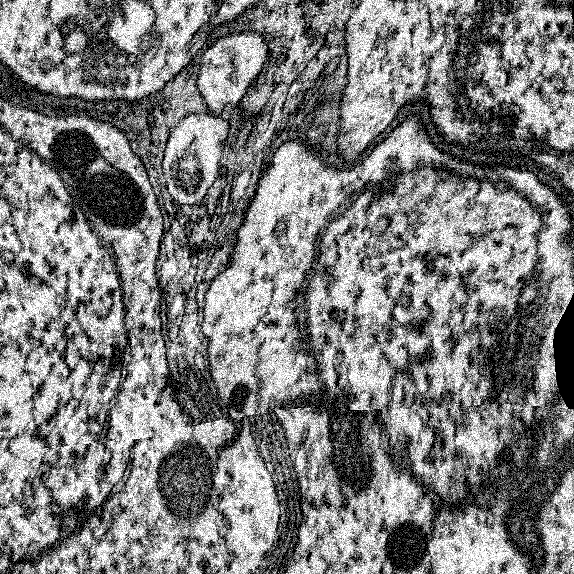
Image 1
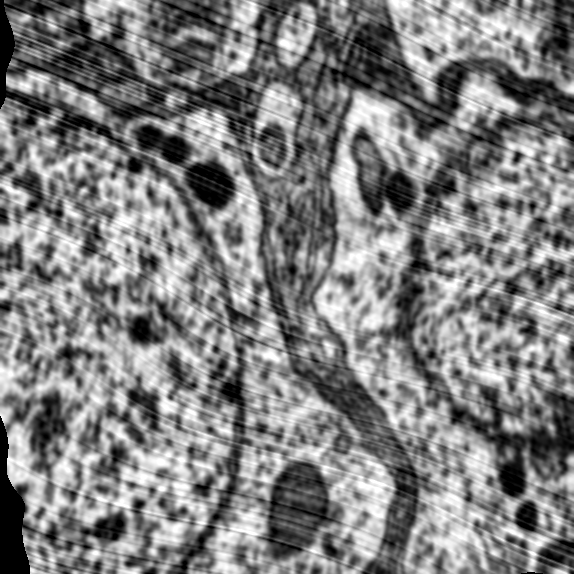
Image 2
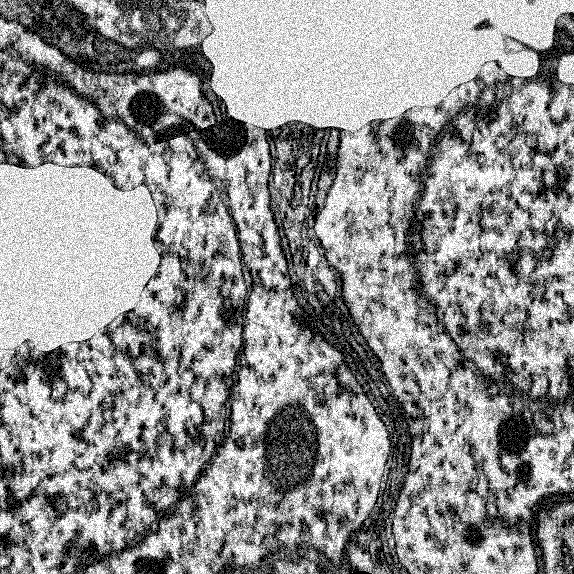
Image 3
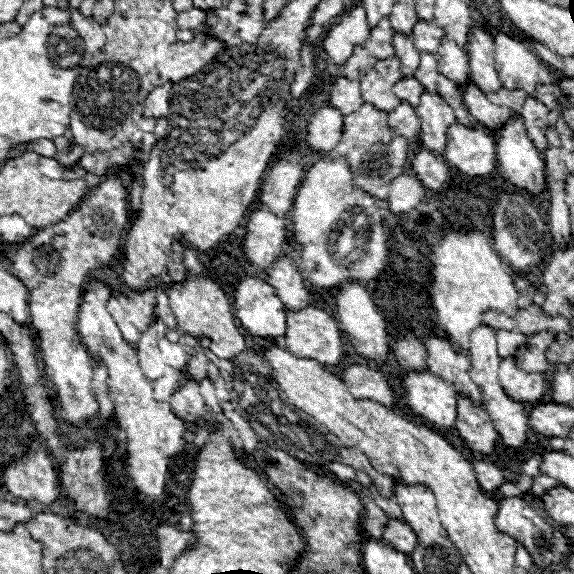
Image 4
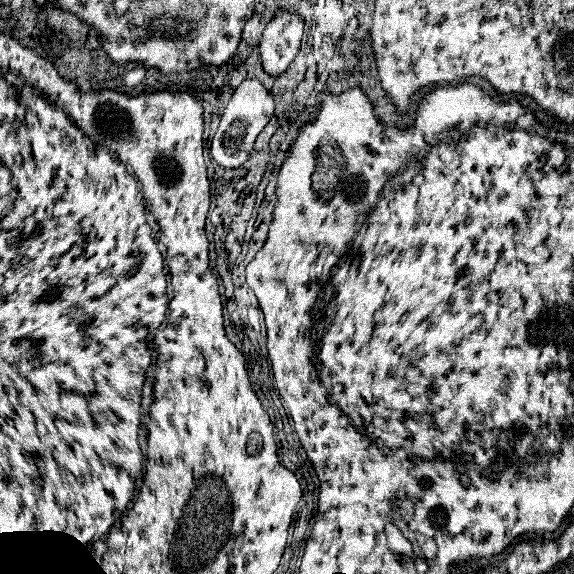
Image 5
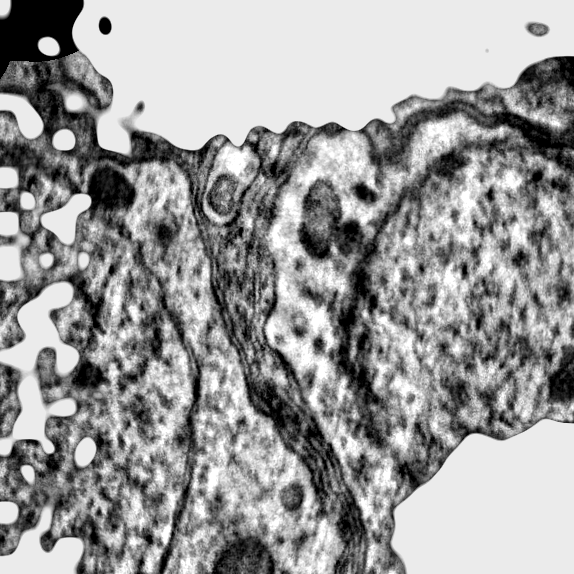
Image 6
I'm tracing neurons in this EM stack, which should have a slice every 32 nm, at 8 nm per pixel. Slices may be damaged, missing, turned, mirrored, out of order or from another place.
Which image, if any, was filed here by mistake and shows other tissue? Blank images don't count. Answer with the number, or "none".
4

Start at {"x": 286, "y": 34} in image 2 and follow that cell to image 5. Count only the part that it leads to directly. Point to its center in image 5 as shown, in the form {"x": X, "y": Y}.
{"x": 283, "y": 38}

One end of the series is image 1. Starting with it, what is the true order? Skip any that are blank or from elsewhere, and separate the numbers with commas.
1, 3, 2, 5, 6

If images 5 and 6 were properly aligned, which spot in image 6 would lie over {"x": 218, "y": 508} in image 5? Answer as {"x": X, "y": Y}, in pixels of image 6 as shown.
{"x": 254, "y": 558}

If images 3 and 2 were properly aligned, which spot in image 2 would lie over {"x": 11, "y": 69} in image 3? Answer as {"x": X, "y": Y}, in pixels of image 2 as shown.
{"x": 47, "y": 113}

